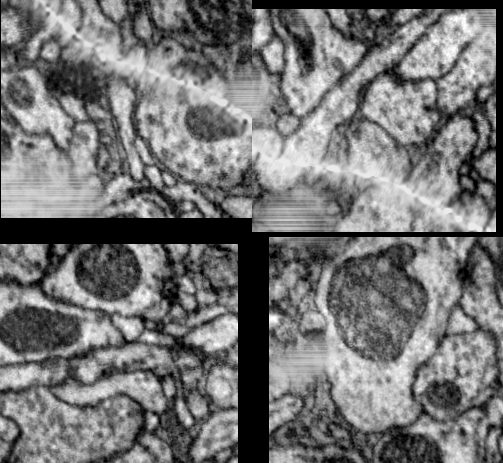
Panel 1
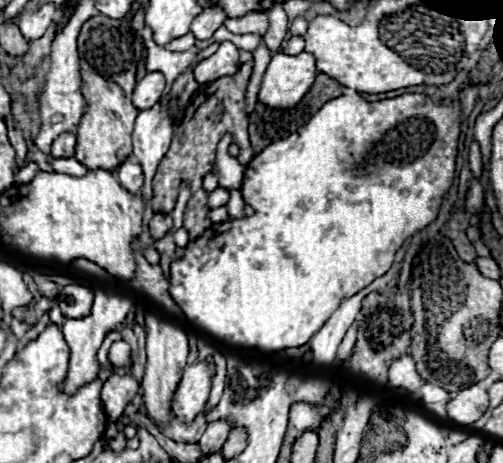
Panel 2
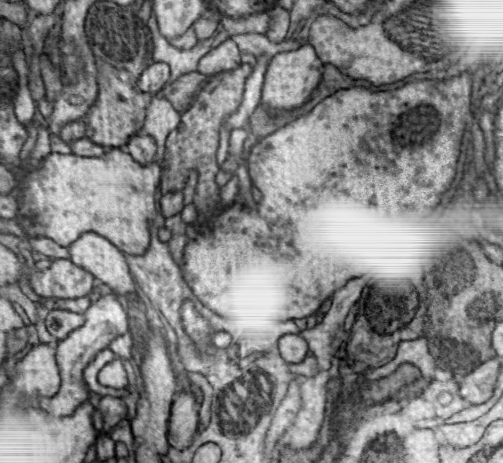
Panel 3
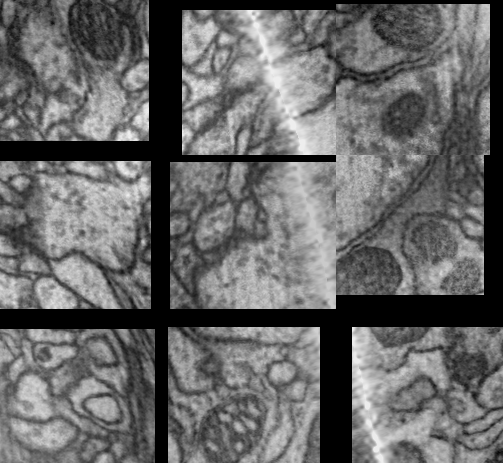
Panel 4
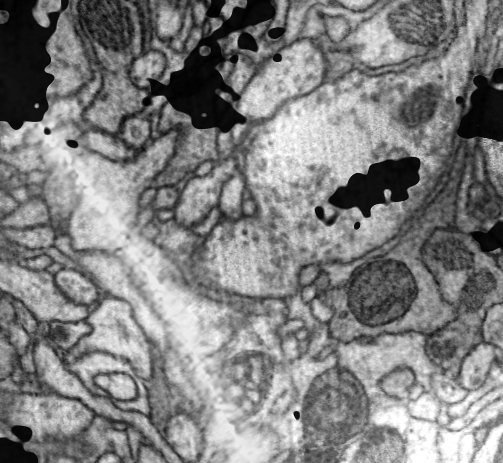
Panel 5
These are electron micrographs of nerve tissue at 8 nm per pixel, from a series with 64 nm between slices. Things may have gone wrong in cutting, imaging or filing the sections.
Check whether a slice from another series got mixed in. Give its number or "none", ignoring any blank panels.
1

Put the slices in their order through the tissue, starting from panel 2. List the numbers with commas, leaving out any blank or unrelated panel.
2, 3, 4, 5

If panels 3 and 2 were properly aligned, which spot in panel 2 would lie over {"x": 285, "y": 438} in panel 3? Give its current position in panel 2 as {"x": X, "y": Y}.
{"x": 298, "y": 403}

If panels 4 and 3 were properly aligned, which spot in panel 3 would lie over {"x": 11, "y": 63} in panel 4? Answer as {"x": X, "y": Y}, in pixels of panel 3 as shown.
{"x": 27, "y": 66}

